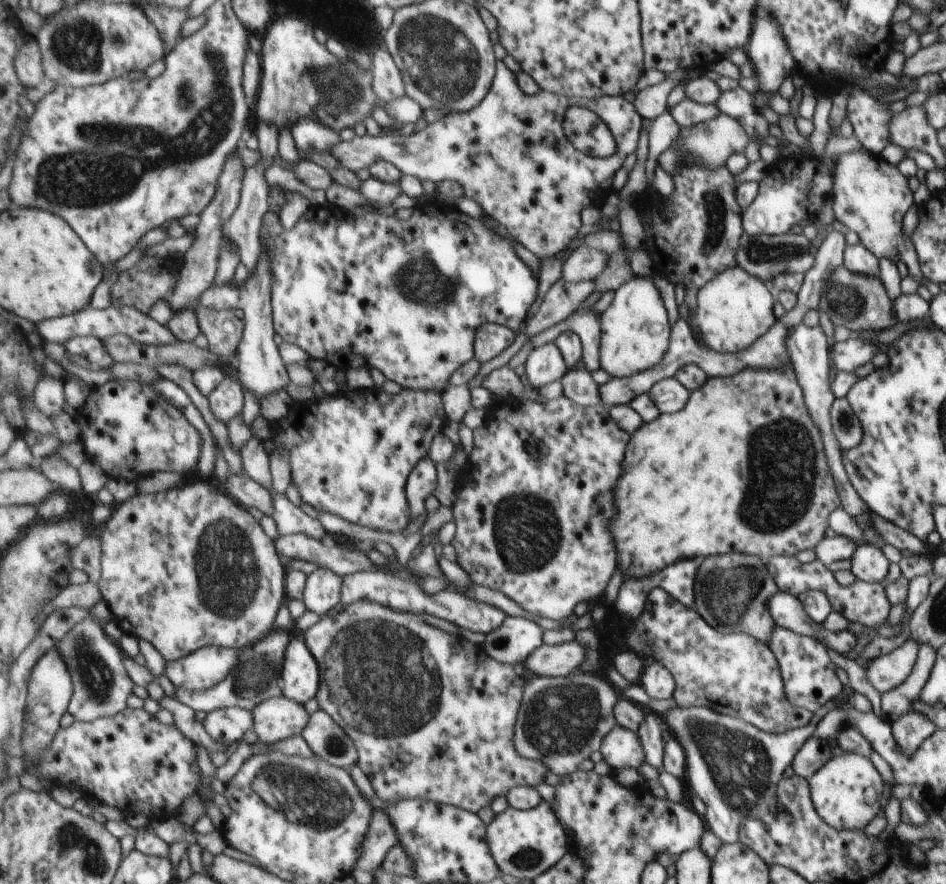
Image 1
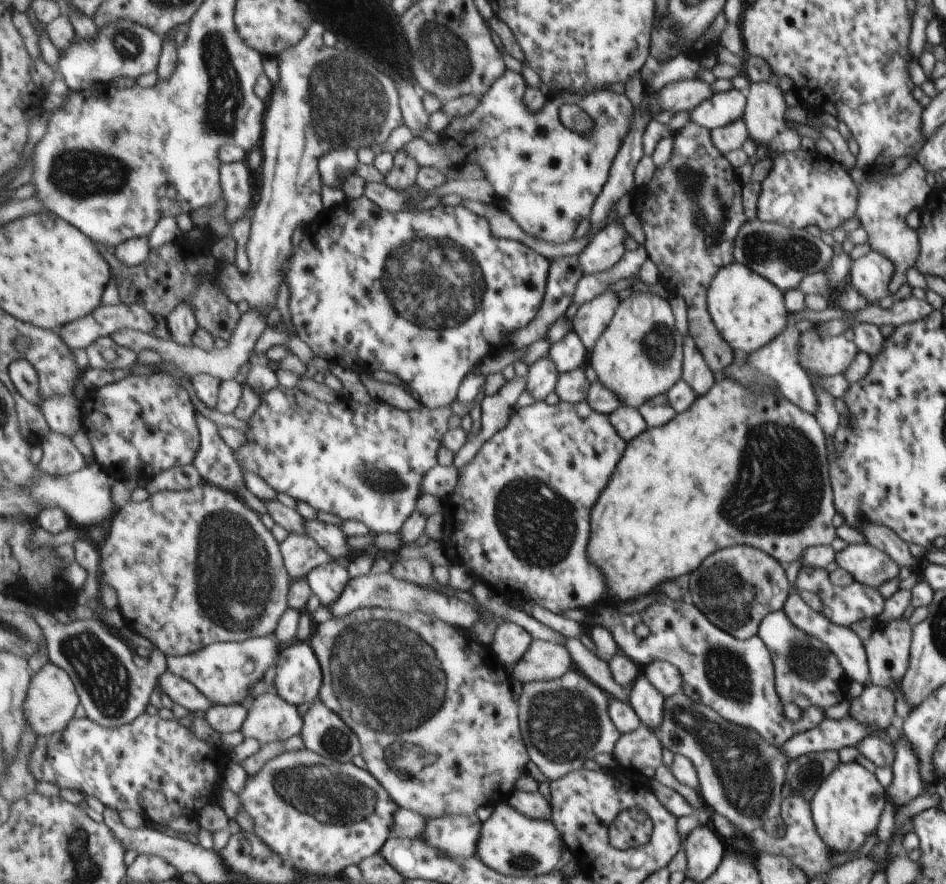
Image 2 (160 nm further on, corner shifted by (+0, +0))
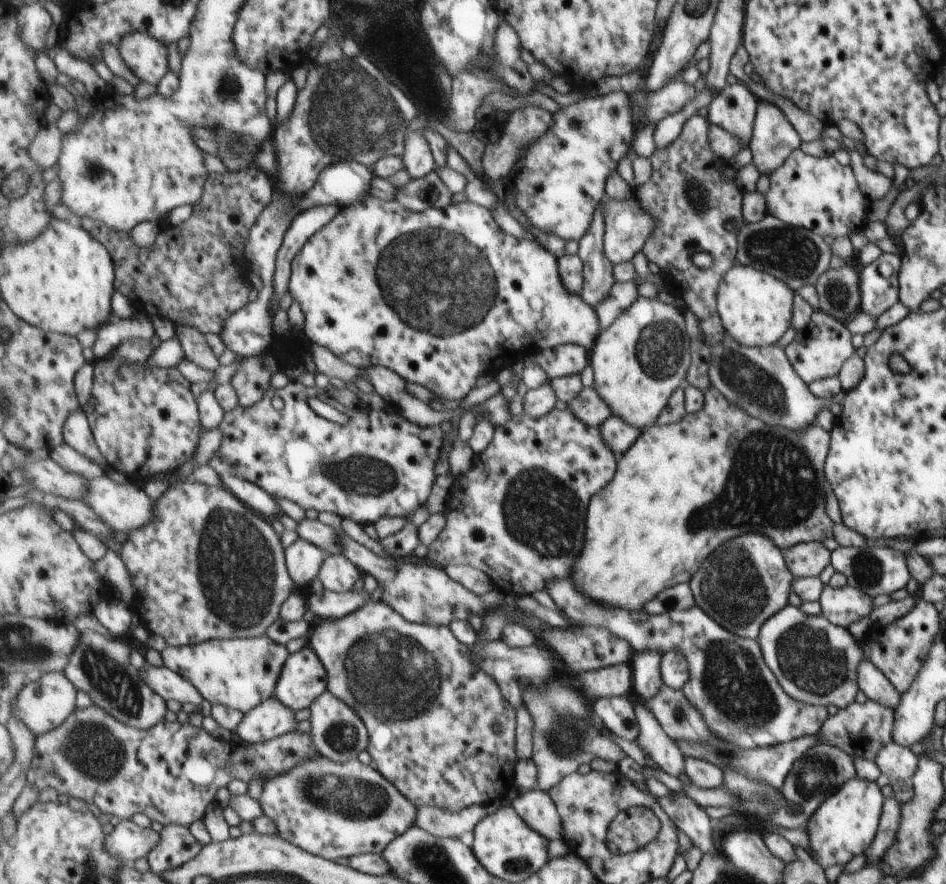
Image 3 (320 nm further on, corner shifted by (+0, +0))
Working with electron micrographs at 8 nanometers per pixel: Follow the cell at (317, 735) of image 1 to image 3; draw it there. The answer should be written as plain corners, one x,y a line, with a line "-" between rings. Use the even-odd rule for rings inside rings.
327,690
310,709
311,734
319,754
338,763
346,763
356,759
363,750
367,750
370,734
365,721
358,712
331,691

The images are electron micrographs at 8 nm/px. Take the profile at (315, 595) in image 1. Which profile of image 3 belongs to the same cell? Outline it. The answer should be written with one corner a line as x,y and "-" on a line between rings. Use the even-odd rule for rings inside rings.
343,553
328,554
318,574
323,588
338,593
351,591
351,588
359,582
359,578
363,578
364,575
362,570

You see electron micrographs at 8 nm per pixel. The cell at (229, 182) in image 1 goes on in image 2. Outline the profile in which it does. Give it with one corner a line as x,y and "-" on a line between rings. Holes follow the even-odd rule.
189,303
179,304
166,319
171,338
179,344
193,347
194,336
201,327
194,308

